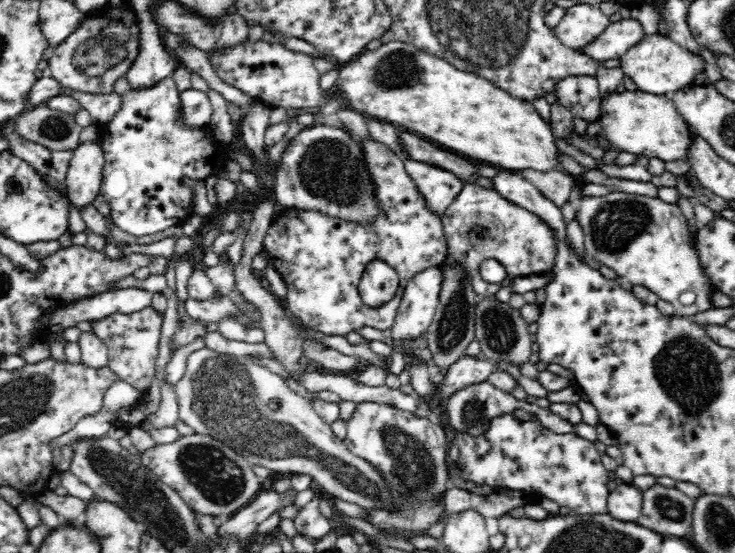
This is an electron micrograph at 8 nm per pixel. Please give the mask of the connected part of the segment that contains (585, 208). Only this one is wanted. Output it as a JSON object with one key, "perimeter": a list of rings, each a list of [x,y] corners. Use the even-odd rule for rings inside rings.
{"perimeter":[[[612,190],[605,196],[590,197],[583,201],[580,200],[580,203],[576,219],[580,221],[585,233],[584,254],[589,254],[592,259],[614,269],[619,276],[627,278],[628,282],[632,282],[633,285],[649,288],[660,299],[673,304],[678,315],[686,317],[716,308],[712,296],[719,290],[700,261],[698,247],[696,247],[698,230],[697,232],[690,230],[688,223],[690,220],[682,213],[677,202],[668,203],[659,197]],[[684,292],[696,294],[697,297],[693,304],[684,305],[680,302],[680,294],[684,294]]]}

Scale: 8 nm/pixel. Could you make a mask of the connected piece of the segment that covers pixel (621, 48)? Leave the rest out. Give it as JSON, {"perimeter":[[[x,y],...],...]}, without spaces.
{"perimeter":[[[636,18],[621,19],[610,24],[610,27],[590,46],[580,50],[590,58],[604,61],[608,58],[620,60],[636,44],[647,36],[644,26]]]}

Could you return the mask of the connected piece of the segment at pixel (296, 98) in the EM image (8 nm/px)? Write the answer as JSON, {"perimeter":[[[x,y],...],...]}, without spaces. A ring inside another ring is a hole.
{"perimeter":[[[270,36],[261,39],[244,39],[227,47],[214,45],[207,50],[209,63],[225,82],[232,84],[236,89],[242,90],[251,96],[258,97],[260,101],[271,108],[310,108],[319,105],[323,98],[320,87],[320,72],[312,65],[313,56],[306,53],[291,50],[284,45],[278,37]]]}

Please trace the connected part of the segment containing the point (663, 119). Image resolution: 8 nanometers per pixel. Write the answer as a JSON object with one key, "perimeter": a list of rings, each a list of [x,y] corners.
{"perimeter":[[[619,89],[603,100],[602,114],[596,121],[589,122],[587,134],[603,135],[630,154],[644,155],[649,159],[658,157],[662,162],[683,160],[690,165],[688,152],[694,144],[694,132],[669,95]]]}

